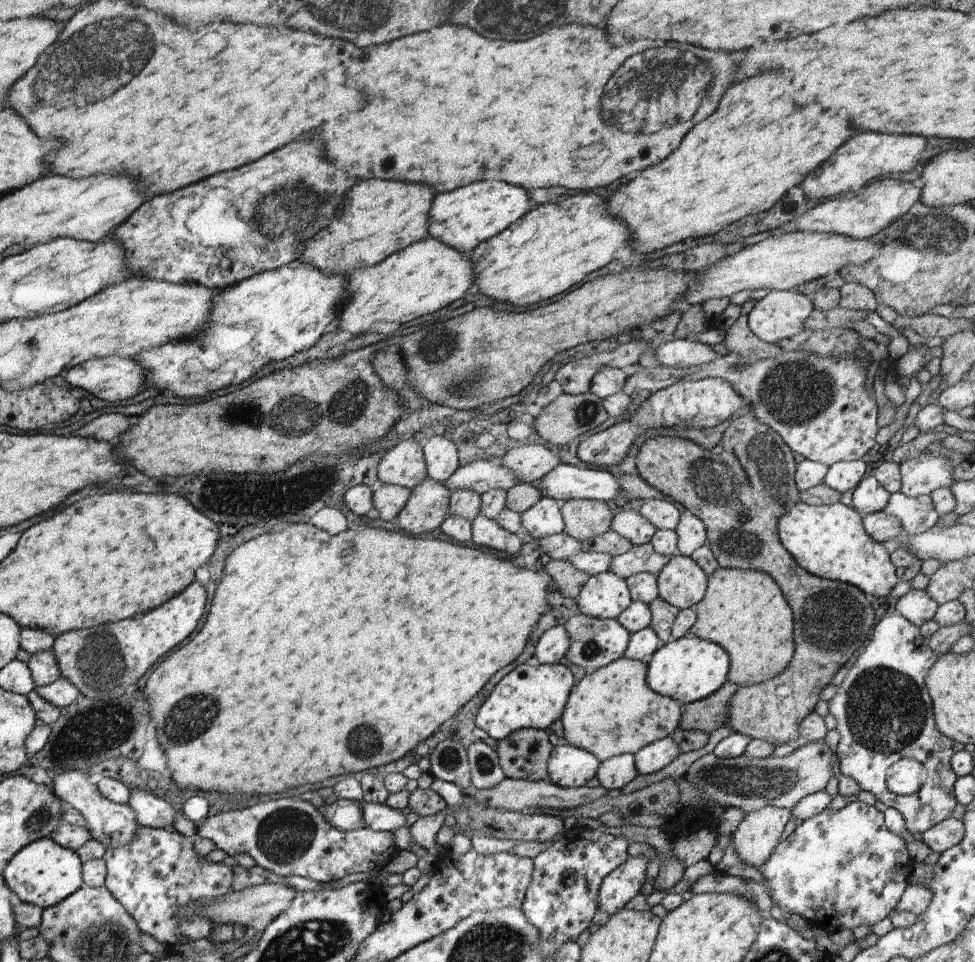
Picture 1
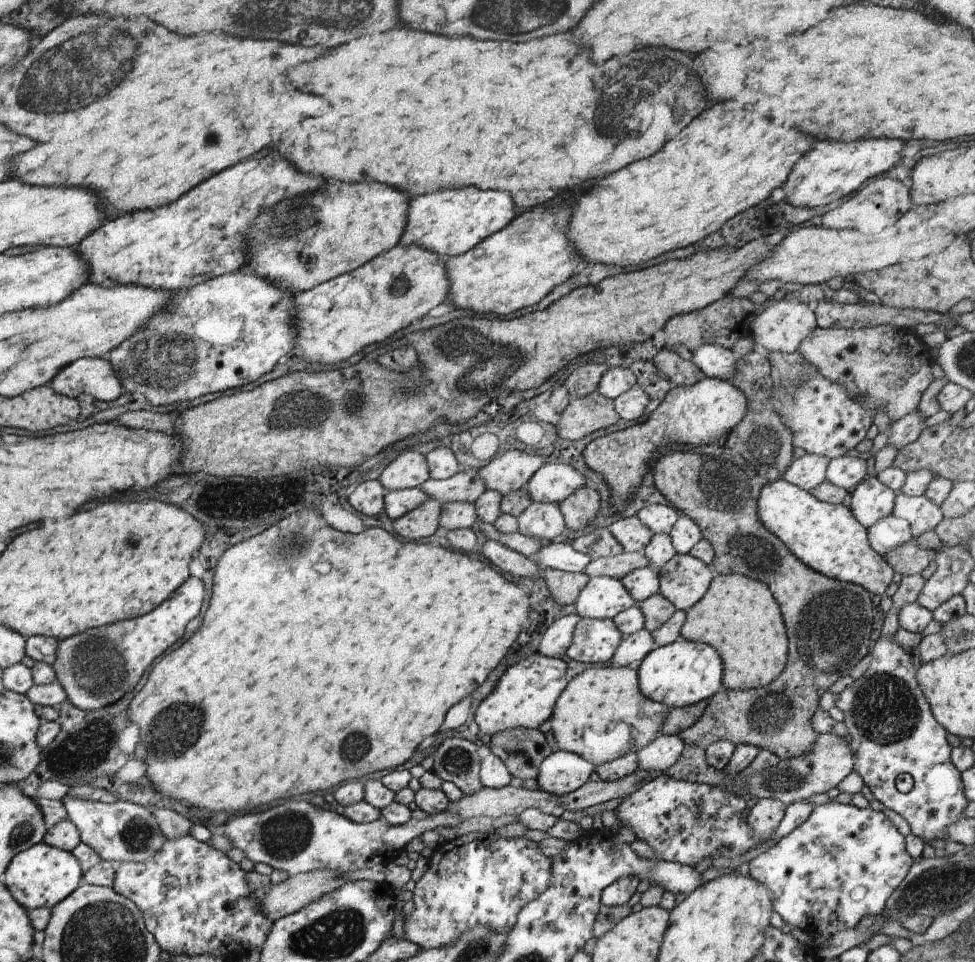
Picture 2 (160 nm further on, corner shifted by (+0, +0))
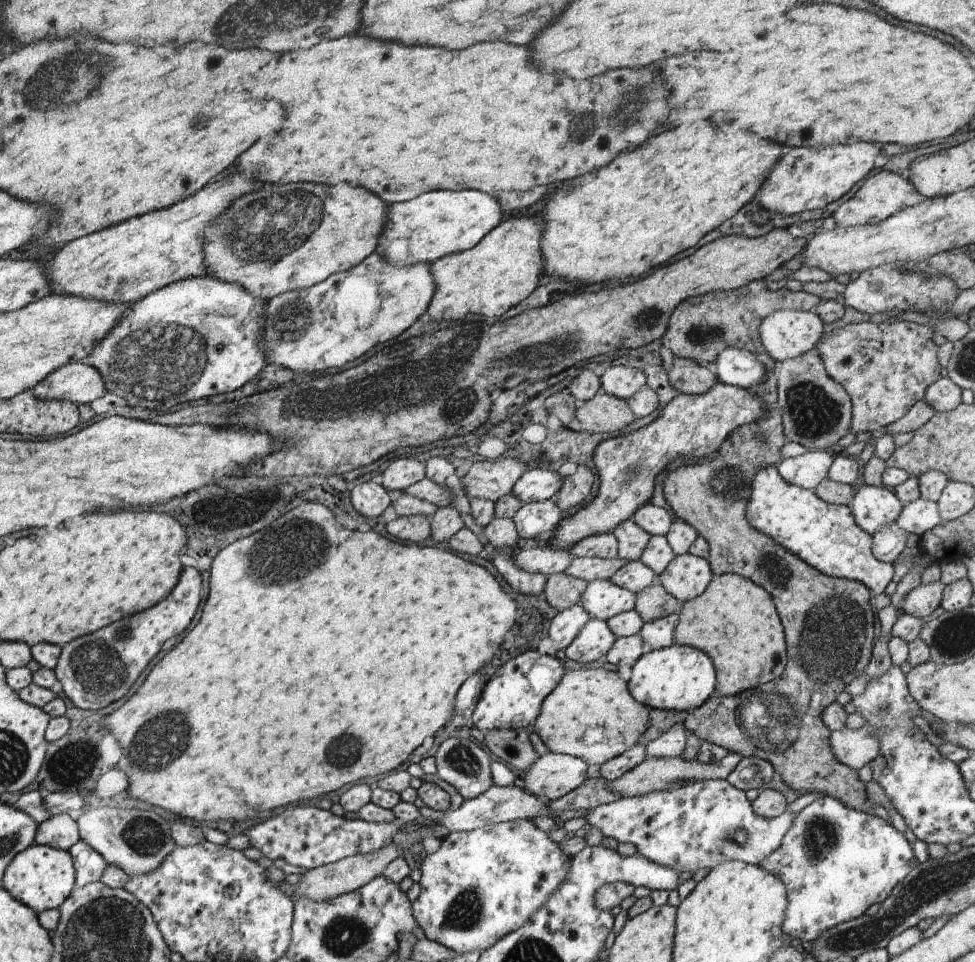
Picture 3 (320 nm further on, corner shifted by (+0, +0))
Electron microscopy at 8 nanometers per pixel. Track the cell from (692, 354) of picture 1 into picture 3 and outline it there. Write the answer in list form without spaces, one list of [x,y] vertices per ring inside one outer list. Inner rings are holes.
[[[724,348],[716,356],[715,380],[748,390],[755,389],[766,376],[760,356],[745,349]]]

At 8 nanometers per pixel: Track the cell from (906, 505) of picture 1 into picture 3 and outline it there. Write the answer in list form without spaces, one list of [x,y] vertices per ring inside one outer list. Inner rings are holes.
[[[919,498],[902,505],[895,523],[907,534],[911,532],[920,536],[940,522],[936,501]]]

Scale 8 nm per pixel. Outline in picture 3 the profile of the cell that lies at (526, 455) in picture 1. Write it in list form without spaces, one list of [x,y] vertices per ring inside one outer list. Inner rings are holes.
[[[510,457],[477,461],[462,477],[465,483],[465,496],[469,497],[470,502],[473,499],[481,499],[494,503],[511,493],[510,488],[523,471],[523,465]]]

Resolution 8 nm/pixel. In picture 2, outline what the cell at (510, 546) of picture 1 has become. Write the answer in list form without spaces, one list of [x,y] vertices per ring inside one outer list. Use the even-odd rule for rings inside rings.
[[[485,538],[481,546],[481,554],[485,558],[484,560],[489,560],[489,563],[493,564],[497,570],[511,574],[512,577],[531,578],[531,576],[537,576],[538,567],[527,556],[523,556],[495,540]]]

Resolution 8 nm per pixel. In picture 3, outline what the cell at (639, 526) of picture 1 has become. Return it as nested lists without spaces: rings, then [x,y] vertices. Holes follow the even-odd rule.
[[[631,518],[615,527],[612,533],[617,541],[617,558],[629,562],[639,560],[650,537]]]

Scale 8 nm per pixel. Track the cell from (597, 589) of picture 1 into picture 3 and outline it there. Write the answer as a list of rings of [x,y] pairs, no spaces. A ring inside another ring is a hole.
[[[595,579],[586,583],[578,604],[590,619],[607,621],[613,616],[635,608],[636,595],[613,584],[611,580]]]

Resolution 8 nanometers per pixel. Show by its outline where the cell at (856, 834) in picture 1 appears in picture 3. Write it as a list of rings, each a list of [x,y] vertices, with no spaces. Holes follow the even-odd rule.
[[[825,795],[813,800],[795,815],[777,849],[758,865],[781,880],[785,888],[785,912],[779,930],[802,946],[815,940],[821,932],[844,921],[858,919],[869,906],[883,902],[893,886],[899,884],[915,864],[909,842],[891,824]]]

